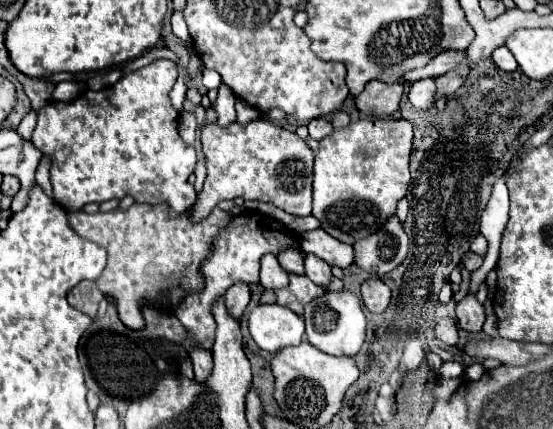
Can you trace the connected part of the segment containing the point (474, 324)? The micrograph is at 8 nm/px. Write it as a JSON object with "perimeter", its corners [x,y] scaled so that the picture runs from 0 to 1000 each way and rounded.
{"perimeter":[[[846,683],[835,702],[828,702],[825,734],[828,734],[832,762],[843,767],[843,772],[868,772],[875,748],[879,748],[875,711],[854,683]]]}

